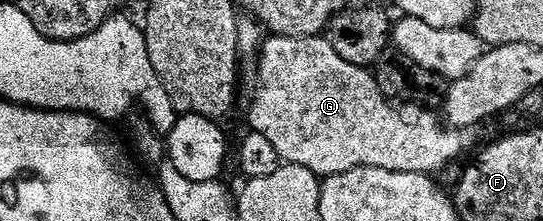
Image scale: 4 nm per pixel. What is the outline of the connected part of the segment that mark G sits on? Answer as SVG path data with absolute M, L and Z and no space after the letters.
M324 36L269 37L258 55L254 81L256 99L248 110L248 122L252 125L249 127L266 136L287 165L310 168L310 172L317 176L350 172L363 166L432 176L437 173L435 170L450 165L463 150L470 149L476 142L475 129L445 125L439 113L431 114L420 106L412 106L420 104L404 104L408 106L399 110L396 104L385 98L375 77L365 67L346 64Z

